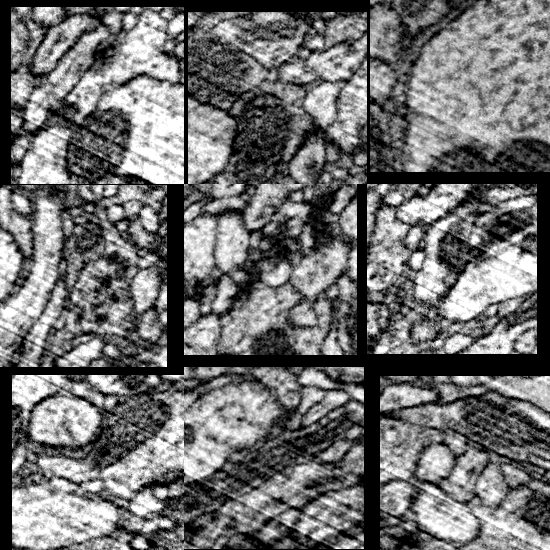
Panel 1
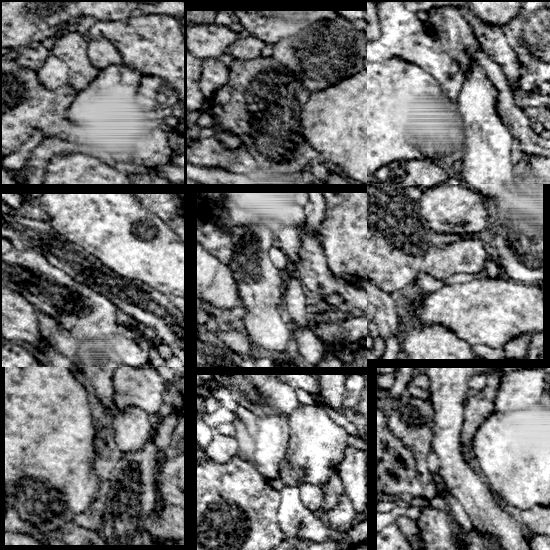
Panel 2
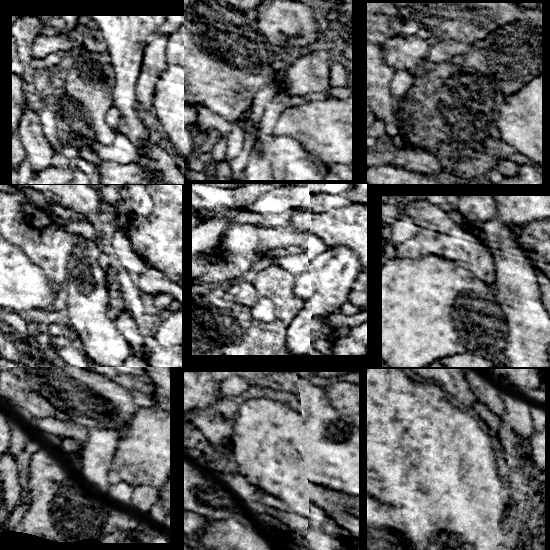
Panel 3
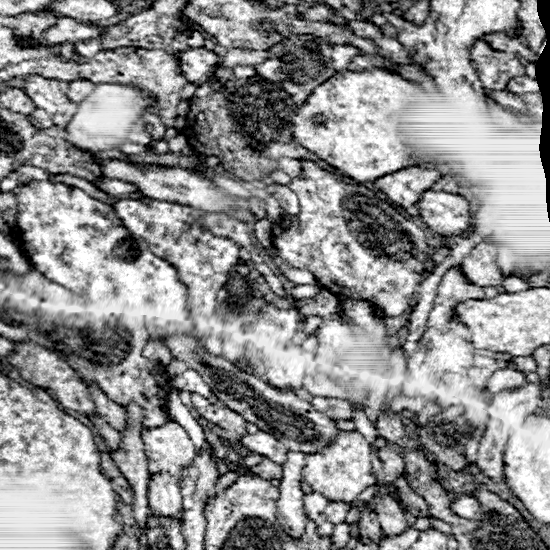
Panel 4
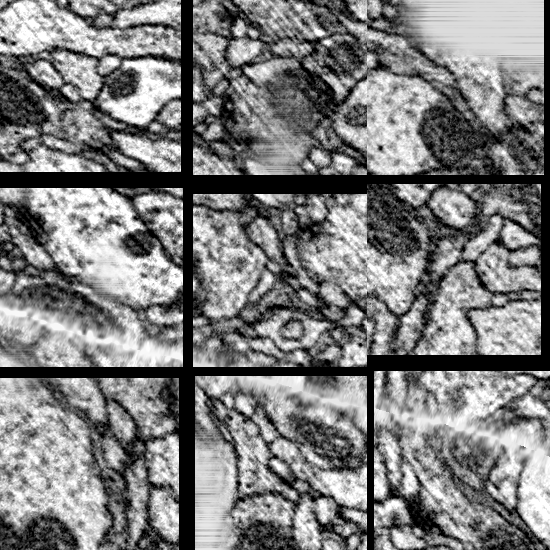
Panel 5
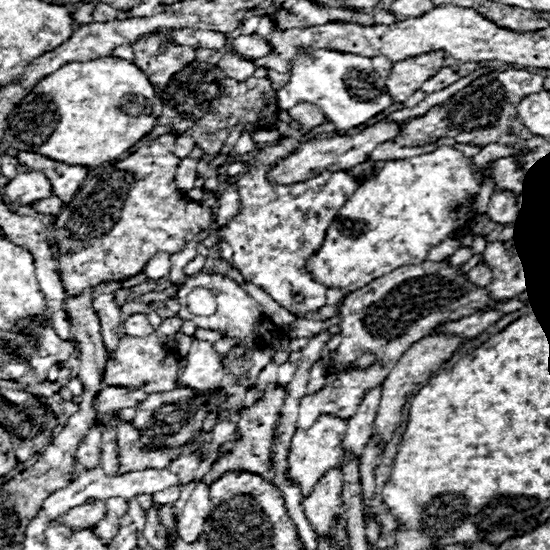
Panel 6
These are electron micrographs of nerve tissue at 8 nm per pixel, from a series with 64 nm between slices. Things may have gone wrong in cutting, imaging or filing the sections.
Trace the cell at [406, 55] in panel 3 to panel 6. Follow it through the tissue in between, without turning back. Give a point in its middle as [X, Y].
[255, 46]

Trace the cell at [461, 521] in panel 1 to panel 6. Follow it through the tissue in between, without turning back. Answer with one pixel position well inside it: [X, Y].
[343, 85]

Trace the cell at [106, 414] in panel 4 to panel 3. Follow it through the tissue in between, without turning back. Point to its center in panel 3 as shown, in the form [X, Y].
[482, 389]

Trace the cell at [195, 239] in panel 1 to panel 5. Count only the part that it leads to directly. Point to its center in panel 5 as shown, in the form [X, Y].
[361, 489]

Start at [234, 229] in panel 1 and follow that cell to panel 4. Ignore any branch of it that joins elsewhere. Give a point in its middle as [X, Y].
[290, 509]

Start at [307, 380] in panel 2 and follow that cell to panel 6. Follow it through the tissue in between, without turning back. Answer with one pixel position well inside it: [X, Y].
[112, 398]

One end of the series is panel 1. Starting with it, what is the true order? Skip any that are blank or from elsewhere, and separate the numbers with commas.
1, 2, 3, 4, 5, 6

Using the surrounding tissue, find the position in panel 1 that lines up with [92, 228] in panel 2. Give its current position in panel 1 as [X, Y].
[238, 435]

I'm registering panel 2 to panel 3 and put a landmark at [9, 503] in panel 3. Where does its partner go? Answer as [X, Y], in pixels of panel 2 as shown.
[144, 508]

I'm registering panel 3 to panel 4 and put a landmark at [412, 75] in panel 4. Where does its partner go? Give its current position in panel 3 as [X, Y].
[468, 263]

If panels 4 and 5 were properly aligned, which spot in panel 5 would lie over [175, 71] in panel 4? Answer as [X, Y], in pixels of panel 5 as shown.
[215, 56]

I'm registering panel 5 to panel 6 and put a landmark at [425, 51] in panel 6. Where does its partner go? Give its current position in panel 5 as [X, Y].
[67, 46]

